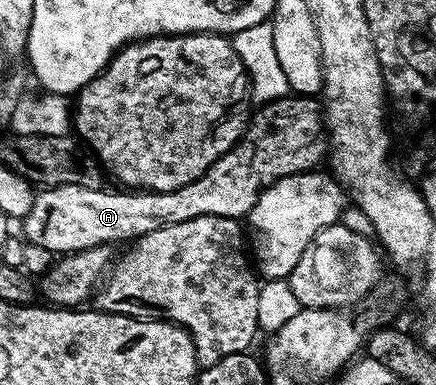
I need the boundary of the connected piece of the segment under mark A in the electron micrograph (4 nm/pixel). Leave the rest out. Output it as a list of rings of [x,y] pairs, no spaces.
[[[287,96],[261,105],[256,111],[251,115],[243,138],[232,149],[225,152],[198,180],[177,190],[86,188],[76,180],[64,185],[49,185],[49,190],[41,189],[30,212],[22,219],[25,234],[23,237],[31,245],[46,248],[53,256],[63,256],[95,246],[112,246],[117,244],[116,242],[124,241],[127,243],[129,240],[146,236],[158,228],[166,228],[170,224],[182,224],[182,220],[194,220],[198,216],[207,214],[243,219],[254,208],[254,204],[258,204],[266,188],[270,188],[286,176],[315,171],[319,167],[316,165],[327,156],[328,150],[330,154],[330,130],[326,125],[326,114],[315,97]]]

